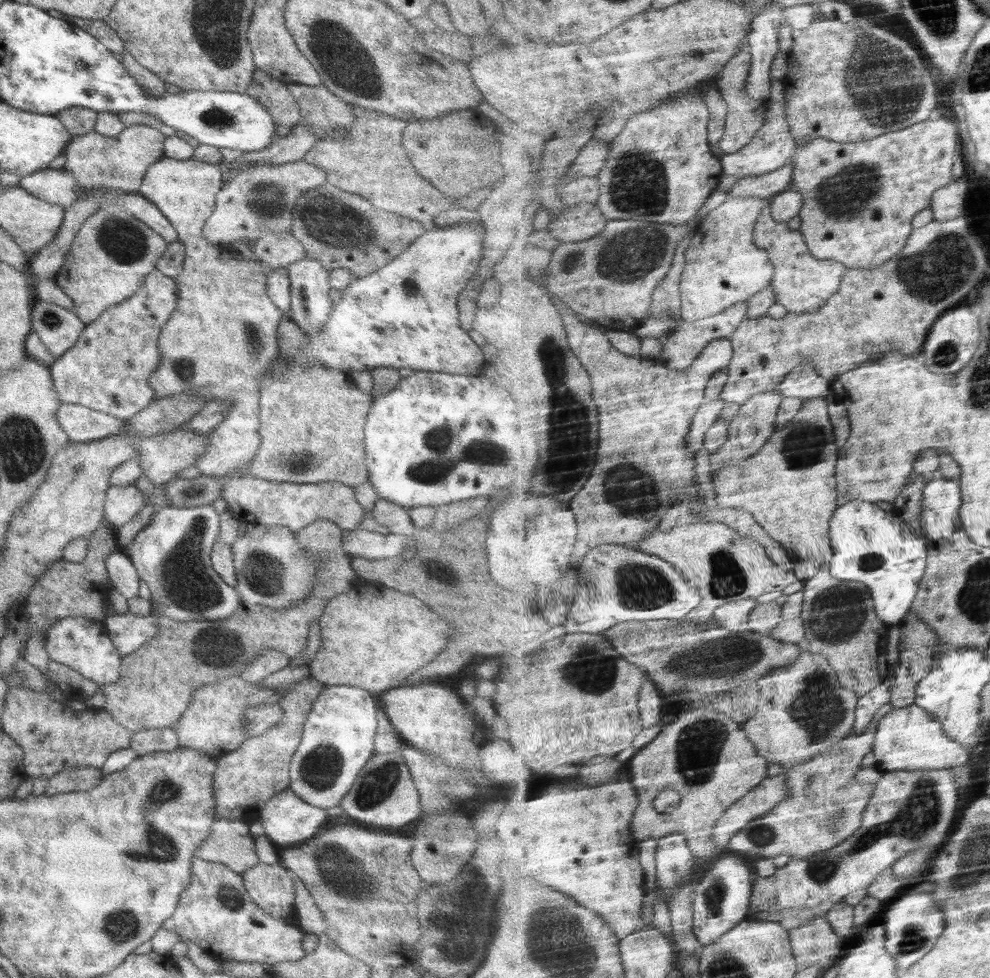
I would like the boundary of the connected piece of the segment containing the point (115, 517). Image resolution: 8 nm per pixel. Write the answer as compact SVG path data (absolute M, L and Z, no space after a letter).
M109 485L104 503L104 521L114 530L130 522L145 504L145 497L134 485Z

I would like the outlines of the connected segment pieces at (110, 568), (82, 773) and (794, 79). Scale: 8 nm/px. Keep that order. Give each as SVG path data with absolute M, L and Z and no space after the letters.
M117 551L105 559L105 568L108 571L109 582L116 588L118 593L124 595L124 598L130 600L138 597L140 578L130 558L124 551Z
M75 766L57 772L48 779L46 795L85 791L102 782L104 774L100 768L92 766Z
M820 17L817 19L814 25L806 30L793 29L792 34L794 36L793 49L788 55L789 71L783 80L783 84L786 86L789 98L789 116L788 119L791 122L791 127L794 136L799 142L799 146L810 146L812 140L828 139L842 143L852 142L866 142L878 136L890 134L891 132L898 132L899 130L906 130L914 125L926 122L928 119L937 115L938 103L938 88L936 88L936 72L933 69L929 59L928 62L924 62L921 50L917 50L904 39L902 36L894 32L884 33L880 30L880 26L874 26L874 22L866 20L866 18L859 18L854 22L842 21L842 20L830 20Z

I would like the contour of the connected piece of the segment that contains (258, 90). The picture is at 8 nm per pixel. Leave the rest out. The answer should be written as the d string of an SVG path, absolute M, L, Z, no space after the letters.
M262 70L252 74L252 81L246 90L266 112L272 115L275 122L274 138L288 136L294 127L301 122L300 110L296 100L288 92L286 83L278 82Z

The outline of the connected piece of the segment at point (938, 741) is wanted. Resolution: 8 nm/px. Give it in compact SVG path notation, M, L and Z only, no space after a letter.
M917 703L894 709L877 729L873 753L878 767L887 771L912 771L920 768L952 768L971 765L971 753L964 744L946 734L944 725Z

